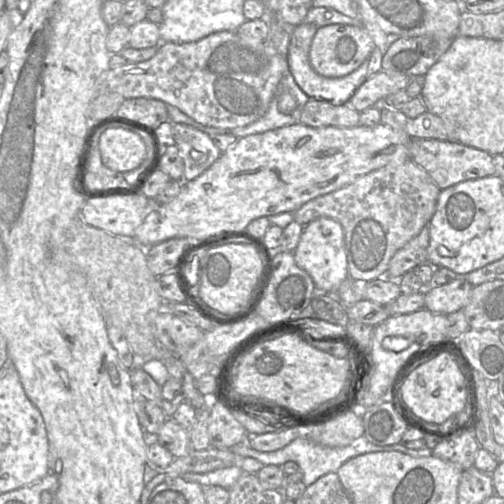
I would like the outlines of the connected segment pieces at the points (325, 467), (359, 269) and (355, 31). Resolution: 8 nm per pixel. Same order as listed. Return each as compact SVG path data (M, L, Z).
M364 435L353 440L349 445L344 447L330 447L316 443L310 439L296 438L285 447L271 452L257 451L248 444L248 441L234 445L230 448L230 451L240 457L255 458L256 460L260 461L263 465L281 466L288 461L294 461L299 465L300 469L303 472L302 482L305 484L306 487L313 484L317 479L319 479L321 476L327 473L337 473L337 470L343 463L361 454L369 452L399 451L404 454L411 455L413 457L423 457L432 455L432 449L429 449L427 447L423 449L410 449L400 443L386 446L378 446L369 442L364 437Z
M408 159L367 173L350 185L308 201L293 213L294 221L305 226L320 217L337 220L344 229L349 277L372 281L386 277L393 255L428 225L440 191L431 176Z
M332 24L318 28L311 43L309 61L319 75L340 78L358 69L370 57L375 47L372 37L364 27Z

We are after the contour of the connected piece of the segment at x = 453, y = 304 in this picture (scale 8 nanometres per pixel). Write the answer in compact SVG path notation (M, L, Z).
M461 276L443 285L425 287L424 308L445 315L461 310L467 304L473 287Z

